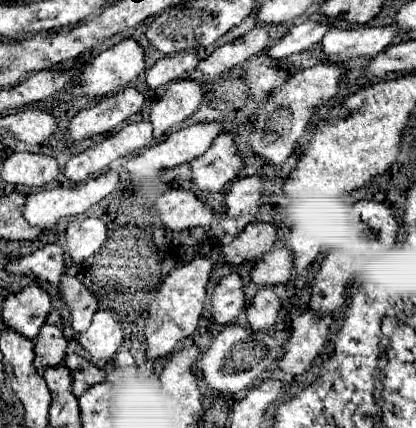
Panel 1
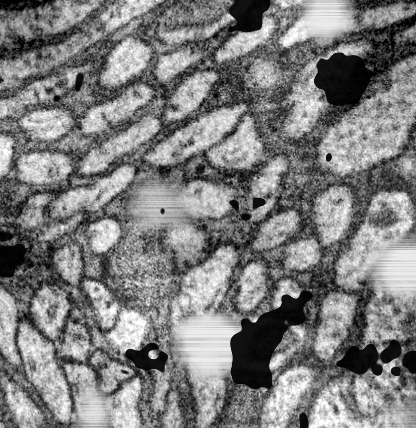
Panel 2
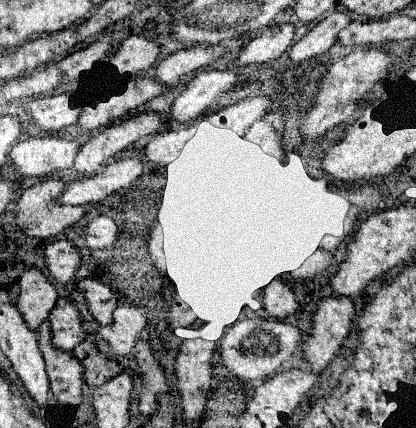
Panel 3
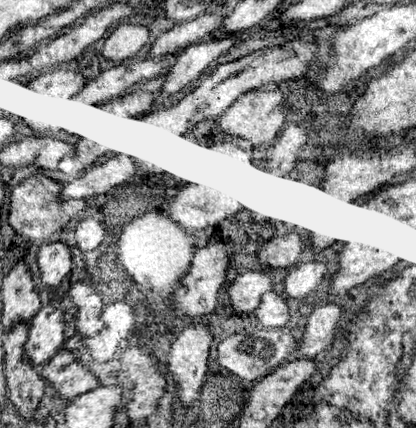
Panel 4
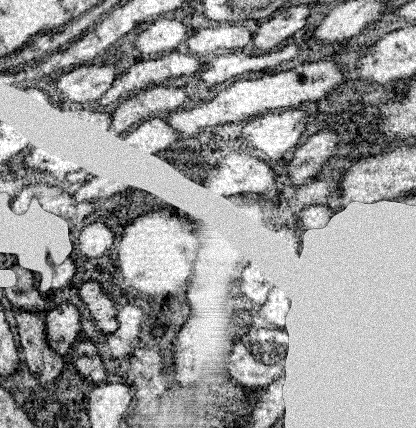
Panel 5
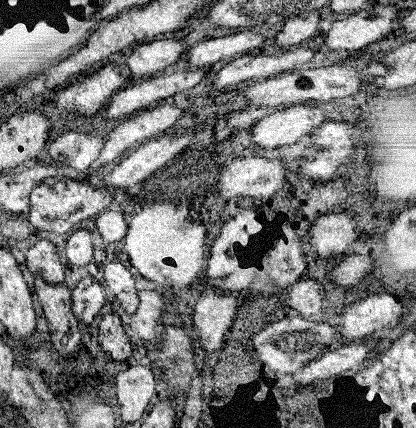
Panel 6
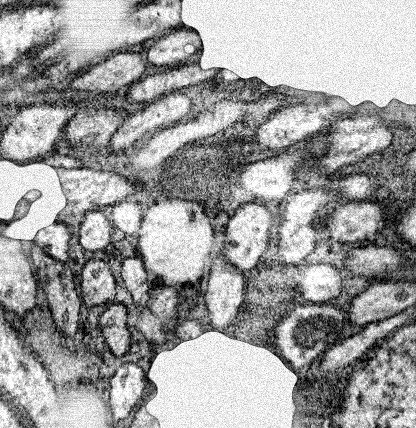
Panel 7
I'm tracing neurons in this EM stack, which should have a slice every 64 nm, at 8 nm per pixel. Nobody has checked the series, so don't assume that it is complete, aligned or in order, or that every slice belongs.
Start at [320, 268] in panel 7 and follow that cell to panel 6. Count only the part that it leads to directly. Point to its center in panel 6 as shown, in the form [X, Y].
[304, 296]

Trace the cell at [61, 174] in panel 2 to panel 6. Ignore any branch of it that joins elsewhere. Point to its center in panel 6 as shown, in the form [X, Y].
[74, 149]

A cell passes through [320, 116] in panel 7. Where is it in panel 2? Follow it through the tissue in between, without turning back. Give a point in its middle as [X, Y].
[244, 148]

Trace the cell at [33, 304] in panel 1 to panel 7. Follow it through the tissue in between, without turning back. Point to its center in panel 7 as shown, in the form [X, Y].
[52, 236]

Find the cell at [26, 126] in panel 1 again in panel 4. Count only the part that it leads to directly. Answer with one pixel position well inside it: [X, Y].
[53, 90]

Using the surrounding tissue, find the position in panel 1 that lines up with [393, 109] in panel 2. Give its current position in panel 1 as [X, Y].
[389, 125]

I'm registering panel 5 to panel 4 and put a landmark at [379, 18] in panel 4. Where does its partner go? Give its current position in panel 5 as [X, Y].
[382, 40]

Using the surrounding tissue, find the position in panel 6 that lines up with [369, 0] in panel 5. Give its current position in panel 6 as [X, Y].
[361, 17]

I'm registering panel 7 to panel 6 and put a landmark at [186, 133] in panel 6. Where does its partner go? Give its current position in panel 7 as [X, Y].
[190, 129]

